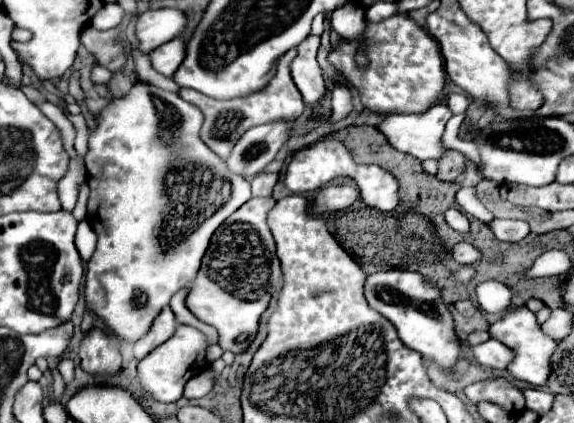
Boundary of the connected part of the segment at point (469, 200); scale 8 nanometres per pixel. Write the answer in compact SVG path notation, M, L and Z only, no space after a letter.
M461 188L457 192L457 204L461 206L463 212L477 218L477 194L475 194L473 188Z

